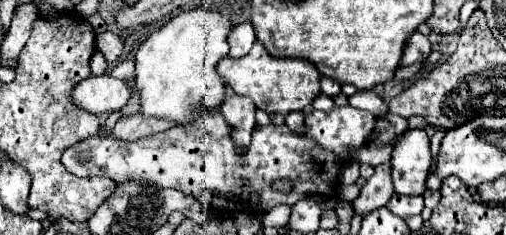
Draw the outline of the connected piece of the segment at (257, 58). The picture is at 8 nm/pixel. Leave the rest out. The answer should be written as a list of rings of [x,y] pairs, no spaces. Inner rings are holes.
[[[256,41],[254,47],[246,57],[240,59],[230,59],[224,57],[218,63],[218,75],[230,85],[238,95],[250,97],[254,105],[268,115],[280,113],[288,115],[292,111],[302,111],[306,105],[310,105],[316,95],[320,93],[320,73],[318,69],[306,61],[306,59],[278,59],[270,57],[266,49]]]

